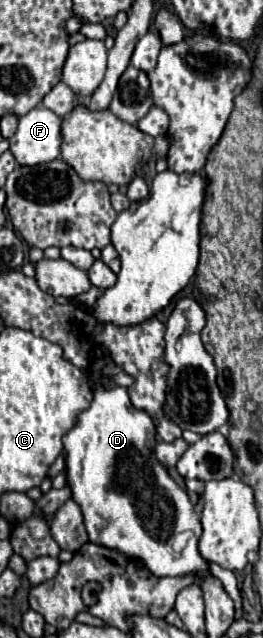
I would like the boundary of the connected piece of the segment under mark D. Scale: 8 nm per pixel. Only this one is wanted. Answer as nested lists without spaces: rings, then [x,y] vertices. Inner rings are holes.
[[[98,385],[90,407],[78,415],[76,425],[62,441],[72,499],[82,509],[92,543],[140,559],[156,577],[210,577],[210,567],[198,553],[200,515],[194,511],[188,493],[156,461],[154,421],[146,411],[130,405],[126,387],[106,389],[106,385]],[[184,531],[192,531],[194,539],[190,539],[188,549],[176,553],[172,549],[174,537]]]

